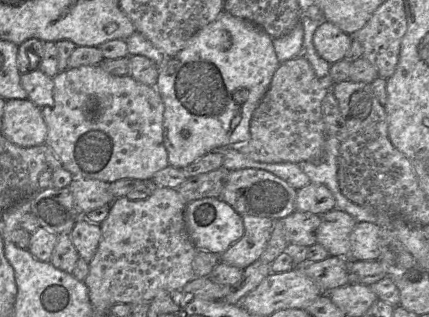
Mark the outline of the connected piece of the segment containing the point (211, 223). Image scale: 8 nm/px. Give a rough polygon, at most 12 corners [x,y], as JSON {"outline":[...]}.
{"outline":[[220,198],[188,203],[198,250],[219,257],[244,234],[242,216]]}

